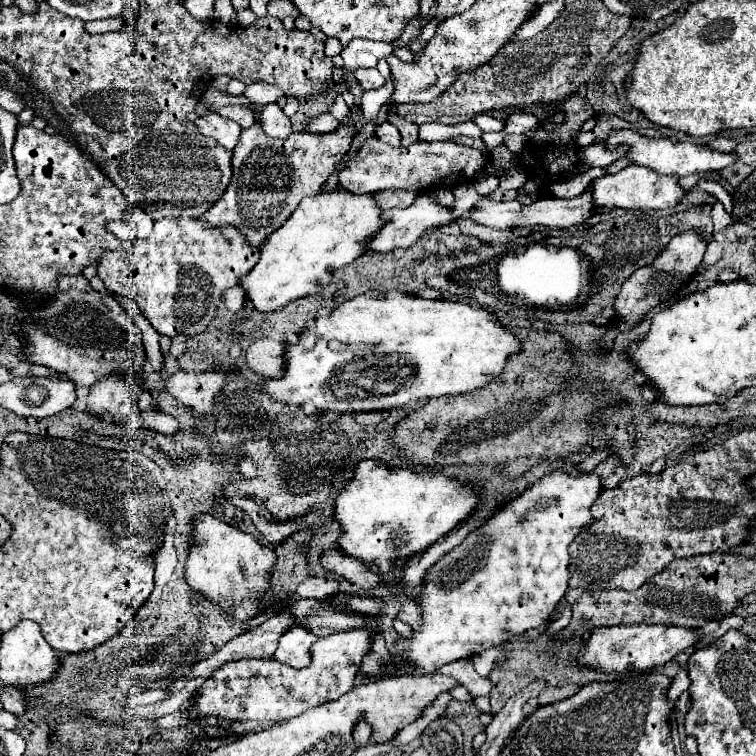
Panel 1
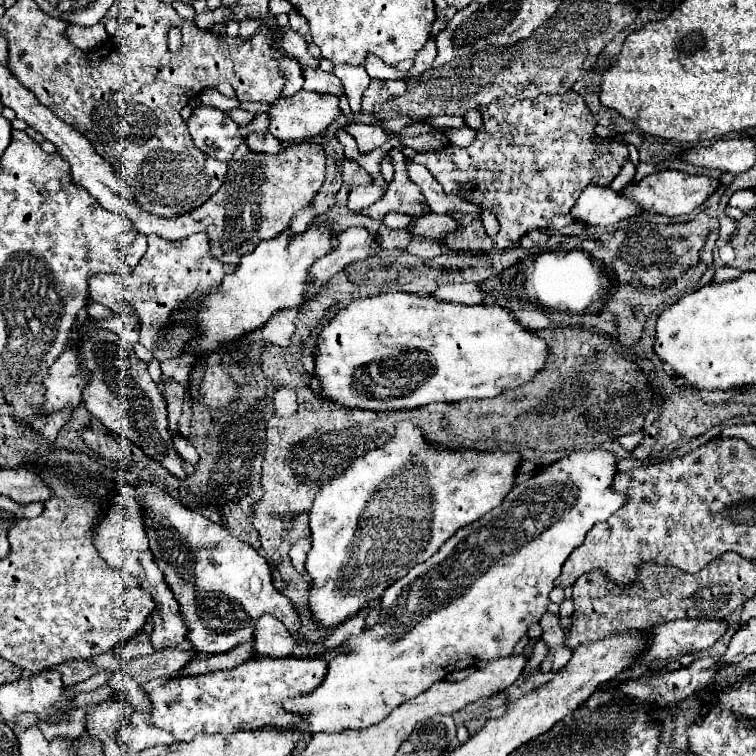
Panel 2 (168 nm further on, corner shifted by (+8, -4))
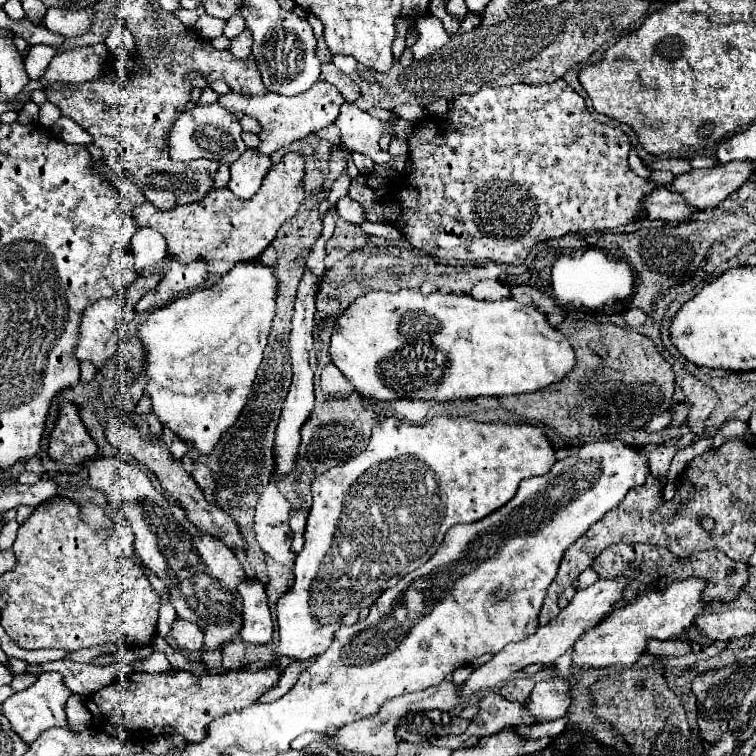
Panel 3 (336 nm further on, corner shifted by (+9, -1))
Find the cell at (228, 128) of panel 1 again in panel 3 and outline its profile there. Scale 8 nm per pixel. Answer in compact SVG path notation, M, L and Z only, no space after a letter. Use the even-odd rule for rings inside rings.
M219 102L201 106L195 104L193 108L185 110L183 116L173 124L169 134L169 156L175 162L189 162L195 158L209 158L219 164L233 164L247 148L241 140L241 124L239 118L227 112Z

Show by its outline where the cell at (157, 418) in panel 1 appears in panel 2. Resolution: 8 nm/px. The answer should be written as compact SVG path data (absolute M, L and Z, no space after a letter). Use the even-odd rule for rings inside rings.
M172 435L172 439L174 439L174 449L184 459L184 463L186 465L194 465L198 455L196 455L196 449L192 447L192 443L184 435Z

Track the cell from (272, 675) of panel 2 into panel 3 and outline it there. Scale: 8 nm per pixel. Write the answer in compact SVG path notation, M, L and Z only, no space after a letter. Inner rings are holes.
M233 670L227 676L193 676L191 672L169 672L169 676L155 676L147 672L135 672L129 678L117 680L103 690L91 694L85 704L93 716L91 726L109 736L129 732L129 736L147 738L155 734L181 734L187 742L197 744L207 738L209 724L239 708L251 706L277 684L281 670Z

